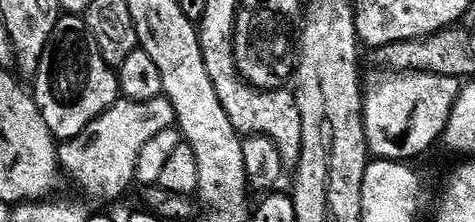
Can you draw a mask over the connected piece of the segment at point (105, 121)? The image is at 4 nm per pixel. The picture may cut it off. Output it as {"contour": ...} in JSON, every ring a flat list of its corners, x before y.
{"contour":[[165,96,147,102,119,100,109,106,84,132,67,137,58,147,58,165,90,194,122,194,135,181,138,153,156,132,171,129,176,119,172,104]]}

